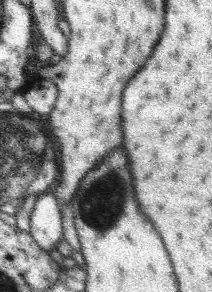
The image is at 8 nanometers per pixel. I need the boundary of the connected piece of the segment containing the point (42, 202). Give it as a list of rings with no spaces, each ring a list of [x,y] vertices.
[[[52,192],[37,196],[30,219],[30,235],[40,249],[50,251],[62,240],[62,215],[60,204]]]

